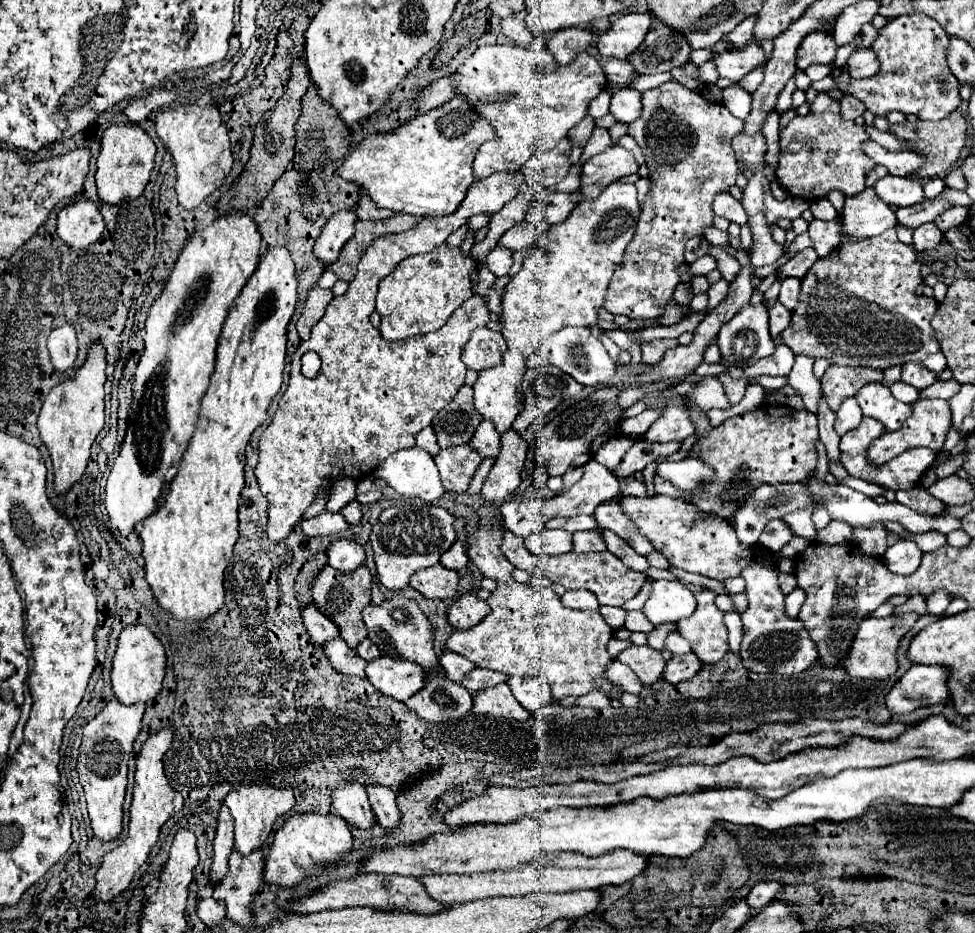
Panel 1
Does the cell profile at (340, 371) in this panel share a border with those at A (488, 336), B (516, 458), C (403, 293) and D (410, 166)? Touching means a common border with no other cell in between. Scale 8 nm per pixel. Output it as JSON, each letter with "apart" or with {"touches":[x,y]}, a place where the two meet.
{"A":{"touches":[465,345]},"B":"apart","C":{"touches":[424,333]},"D":{"touches":[452,211]}}

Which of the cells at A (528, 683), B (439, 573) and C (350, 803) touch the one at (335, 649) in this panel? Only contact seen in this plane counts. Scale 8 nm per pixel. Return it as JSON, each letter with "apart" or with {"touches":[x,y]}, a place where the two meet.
{"A":"apart","B":"apart","C":"apart"}

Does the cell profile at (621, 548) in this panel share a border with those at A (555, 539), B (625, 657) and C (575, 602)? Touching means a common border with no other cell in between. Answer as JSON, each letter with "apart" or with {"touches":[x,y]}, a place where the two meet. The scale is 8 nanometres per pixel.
{"A":"apart","B":"apart","C":"apart"}

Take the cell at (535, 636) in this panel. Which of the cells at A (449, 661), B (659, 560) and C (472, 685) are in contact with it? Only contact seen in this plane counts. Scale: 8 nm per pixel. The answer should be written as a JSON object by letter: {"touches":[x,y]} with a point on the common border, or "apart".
{"A":{"touches":[462,655]},"B":"apart","C":{"touches":[492,669]}}

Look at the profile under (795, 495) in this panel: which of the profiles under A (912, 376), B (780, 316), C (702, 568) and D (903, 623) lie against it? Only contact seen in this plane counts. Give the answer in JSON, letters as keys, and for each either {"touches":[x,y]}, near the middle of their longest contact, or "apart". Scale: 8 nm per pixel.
{"A":"apart","B":"apart","C":{"touches":[737,536]},"D":"apart"}

